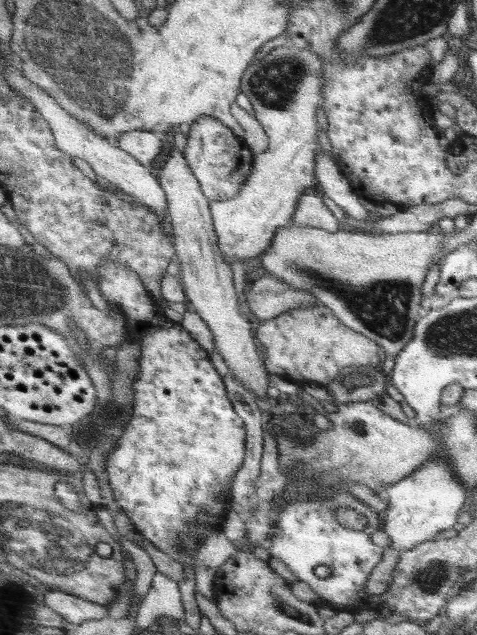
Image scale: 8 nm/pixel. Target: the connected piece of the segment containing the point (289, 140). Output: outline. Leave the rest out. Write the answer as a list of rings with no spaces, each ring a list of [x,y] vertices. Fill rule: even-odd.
[[[290,43],[280,46],[279,48],[274,48],[271,52],[255,59],[243,73],[239,89],[240,92],[250,100],[250,103],[254,108],[252,115],[259,121],[259,124],[261,124],[265,134],[268,136],[268,149],[261,154],[255,155],[255,162],[252,164],[252,172],[244,182],[244,186],[237,193],[237,197],[231,199],[231,201],[211,202],[212,220],[215,224],[216,233],[219,236],[221,252],[224,253],[224,256],[228,256],[229,261],[233,260],[245,263],[248,258],[253,258],[253,256],[265,252],[272,245],[272,240],[278,234],[280,228],[287,227],[291,223],[292,217],[296,213],[300,197],[305,193],[305,188],[309,188],[309,186],[315,182],[316,176],[313,176],[313,172],[316,172],[316,154],[318,153],[317,150],[319,150],[319,144],[317,144],[317,132],[319,132],[319,130],[317,130],[317,108],[321,108],[324,103],[325,79],[324,58],[320,54],[313,52],[312,49],[297,48]]]

